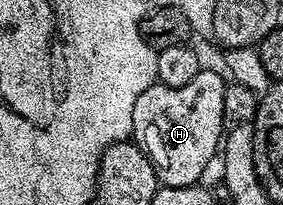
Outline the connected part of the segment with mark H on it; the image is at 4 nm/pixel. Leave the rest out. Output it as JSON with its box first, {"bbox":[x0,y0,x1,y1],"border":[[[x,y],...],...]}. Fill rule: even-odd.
{"bbox":[132,67,228,186],"border":[[[204,67],[198,75],[194,75],[194,79],[190,79],[190,83],[182,87],[152,83],[146,91],[142,91],[142,95],[138,95],[134,103],[132,137],[150,159],[161,186],[197,184],[200,176],[207,171],[212,156],[215,153],[217,156],[226,129],[224,100],[228,90],[225,74],[220,73]]]}

